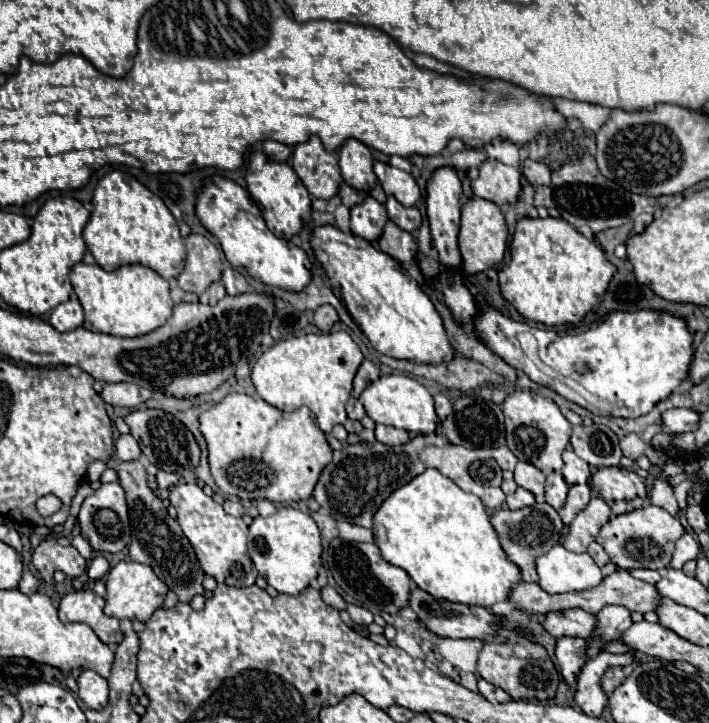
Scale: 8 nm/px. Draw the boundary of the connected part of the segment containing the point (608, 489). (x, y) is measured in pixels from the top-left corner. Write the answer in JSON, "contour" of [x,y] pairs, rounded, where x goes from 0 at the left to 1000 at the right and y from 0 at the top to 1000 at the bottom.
{"contour":[[[845,647],[834,658],[834,675],[856,694],[865,692],[890,692],[896,686],[910,689],[910,661],[898,658],[884,647]]]}

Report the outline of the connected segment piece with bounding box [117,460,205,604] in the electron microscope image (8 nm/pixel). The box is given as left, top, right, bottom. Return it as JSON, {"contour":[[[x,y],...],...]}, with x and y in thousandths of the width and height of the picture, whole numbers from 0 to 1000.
{"contour":[[[171,639],[168,642],[168,669],[179,683],[179,700],[182,700],[182,716],[185,716],[185,752],[182,752],[182,766],[190,777],[210,780],[219,794],[252,824],[252,833],[267,835],[272,824],[286,822],[286,799],[289,791],[283,788],[275,763],[264,747],[264,741],[255,736],[250,722],[238,719],[238,711],[230,700],[230,694],[213,680],[207,672],[207,653],[199,645],[199,639]]]}

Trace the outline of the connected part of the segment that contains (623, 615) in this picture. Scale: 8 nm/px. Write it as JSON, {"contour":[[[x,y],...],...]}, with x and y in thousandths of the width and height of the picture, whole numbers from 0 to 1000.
{"contour":[[[853,838],[842,846],[842,858],[845,874],[850,874],[850,880],[856,880],[862,888],[867,888],[867,880],[873,880],[873,874],[882,874],[893,863],[890,846],[879,838]]]}

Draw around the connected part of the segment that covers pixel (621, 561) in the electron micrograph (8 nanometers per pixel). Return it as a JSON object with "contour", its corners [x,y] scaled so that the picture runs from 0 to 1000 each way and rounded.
{"contour":[[[913,697],[907,703],[898,703],[896,708],[873,711],[859,716],[859,722],[848,730],[842,750],[856,761],[859,772],[882,788],[893,786],[941,786],[946,775],[946,763],[952,750],[963,741],[963,728],[955,716],[949,716],[941,705]]]}

